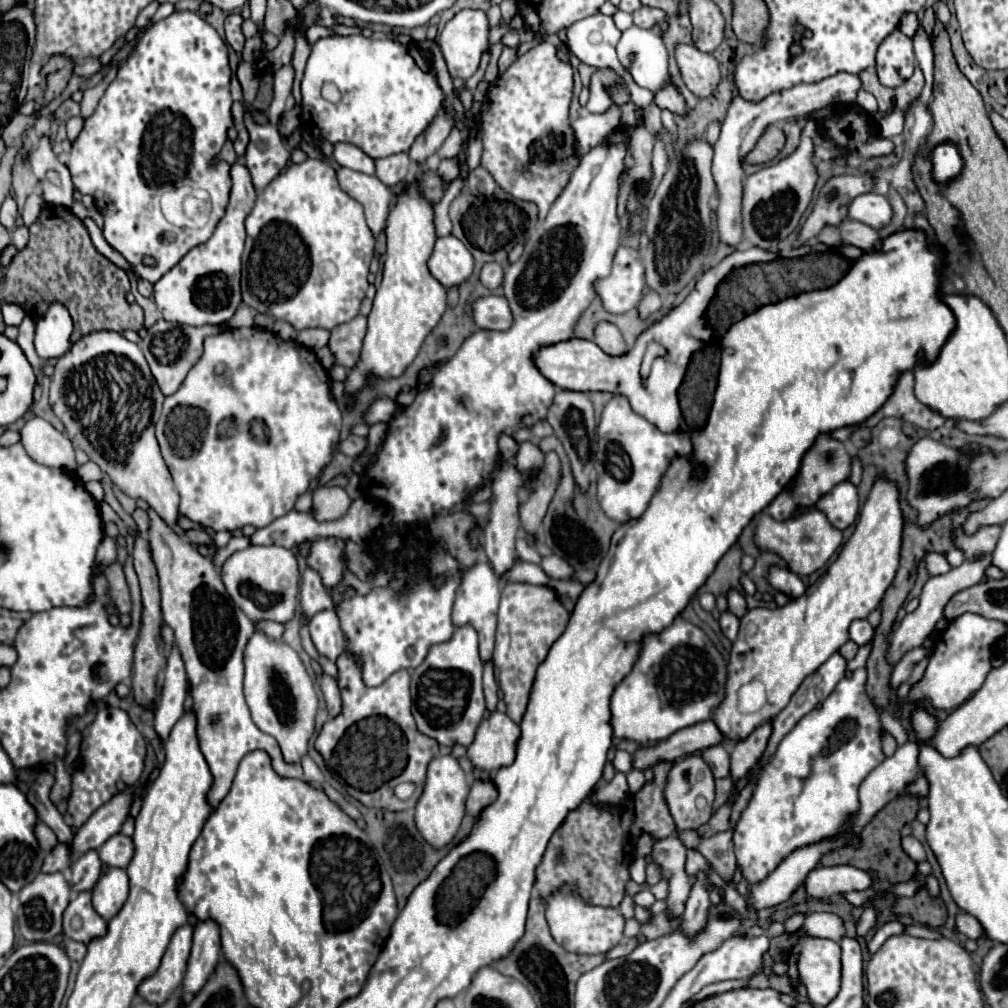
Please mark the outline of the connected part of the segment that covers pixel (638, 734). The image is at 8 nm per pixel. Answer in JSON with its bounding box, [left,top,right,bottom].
[611,616,727,744]

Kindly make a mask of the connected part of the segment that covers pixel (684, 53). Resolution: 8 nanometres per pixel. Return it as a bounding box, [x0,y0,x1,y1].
[675,46,721,100]

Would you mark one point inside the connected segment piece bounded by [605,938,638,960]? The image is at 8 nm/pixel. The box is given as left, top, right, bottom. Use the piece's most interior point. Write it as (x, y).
(623, 949)

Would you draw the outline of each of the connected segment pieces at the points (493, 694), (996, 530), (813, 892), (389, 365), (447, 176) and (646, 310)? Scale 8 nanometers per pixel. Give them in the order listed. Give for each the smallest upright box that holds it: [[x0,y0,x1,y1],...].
[[483,662,497,712],[955,526,1001,560],[805,866,873,898],[345,184,447,394],[439,158,461,182],[637,292,661,320]]

